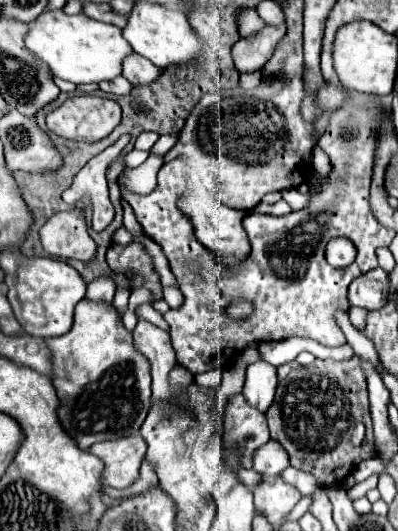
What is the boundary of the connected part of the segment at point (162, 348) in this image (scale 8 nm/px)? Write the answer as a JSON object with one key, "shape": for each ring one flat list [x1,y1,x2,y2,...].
{"shape":[[138,319,134,345,152,363,152,399,170,399,174,391,168,385,168,373,177,363,170,335,152,323]]}

